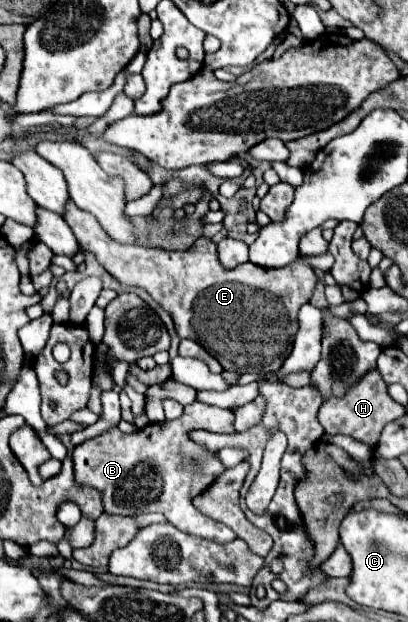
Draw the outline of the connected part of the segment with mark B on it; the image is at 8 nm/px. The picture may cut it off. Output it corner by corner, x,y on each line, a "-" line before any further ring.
195,401
185,407
179,419
149,423
135,433
121,433
117,427
111,427
75,447
75,481
79,485
95,487
101,491
105,513
161,513
167,517
167,521
189,535
229,543
235,539
233,531
227,525
199,513
199,509
191,505
195,495
201,495
211,483
215,483
225,467
217,453
207,451
199,443
191,441
189,433
197,429
211,433
233,433
233,419
235,415
229,409
219,409

